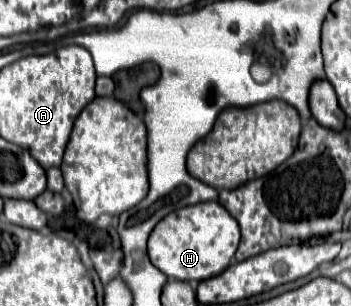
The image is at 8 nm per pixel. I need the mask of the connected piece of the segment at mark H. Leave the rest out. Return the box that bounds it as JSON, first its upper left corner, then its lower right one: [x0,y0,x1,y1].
[147,202,239,280]

